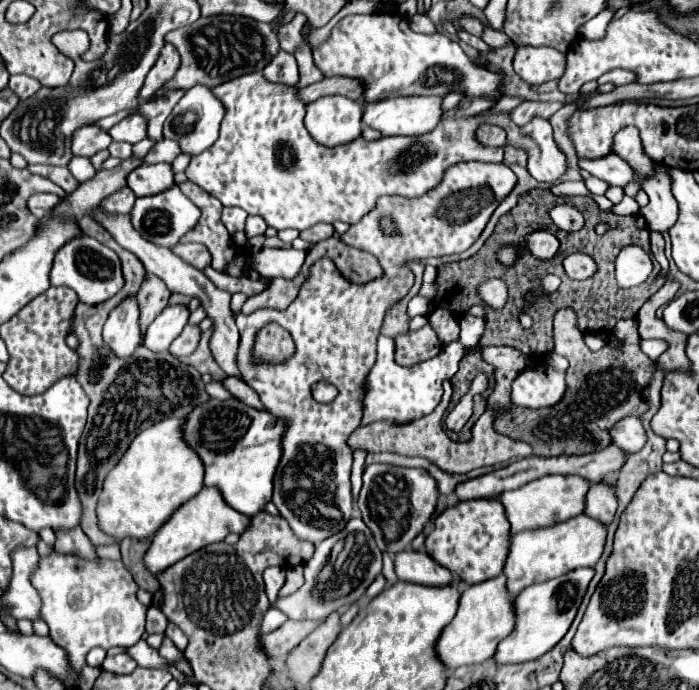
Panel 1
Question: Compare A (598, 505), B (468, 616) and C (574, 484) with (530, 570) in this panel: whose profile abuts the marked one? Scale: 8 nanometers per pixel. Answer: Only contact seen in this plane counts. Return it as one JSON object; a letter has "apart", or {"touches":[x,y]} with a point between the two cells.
{"A":{"touches":[595,518]},"B":{"touches":[506,584]},"C":{"touches":[548,525]}}

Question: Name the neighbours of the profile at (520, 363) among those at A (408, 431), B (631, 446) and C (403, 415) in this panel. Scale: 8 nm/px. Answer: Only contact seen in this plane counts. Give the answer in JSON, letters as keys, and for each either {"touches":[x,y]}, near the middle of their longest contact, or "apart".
{"A":{"touches":[508,435]},"B":{"touches":[618,421]},"C":{"touches":[468,348]}}

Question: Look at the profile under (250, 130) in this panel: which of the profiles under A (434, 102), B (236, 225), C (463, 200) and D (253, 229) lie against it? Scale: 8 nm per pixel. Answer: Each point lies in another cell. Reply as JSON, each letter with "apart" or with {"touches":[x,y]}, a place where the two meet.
{"A":{"touches":[415,135]},"B":{"touches":[237,207]},"C":{"touches":[417,196]},"D":{"touches":[261,217]}}

